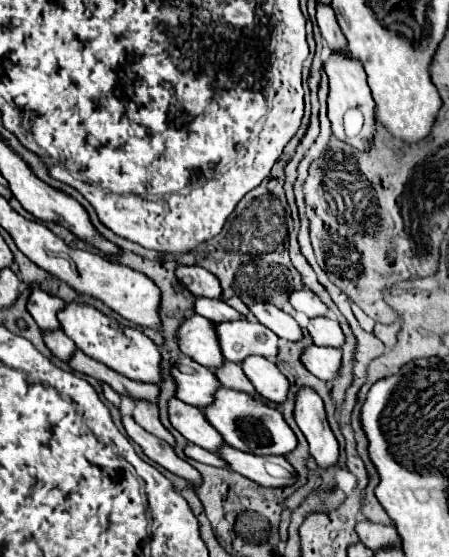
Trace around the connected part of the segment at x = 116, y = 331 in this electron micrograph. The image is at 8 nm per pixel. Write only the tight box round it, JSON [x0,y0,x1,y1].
[57,302,161,384]

